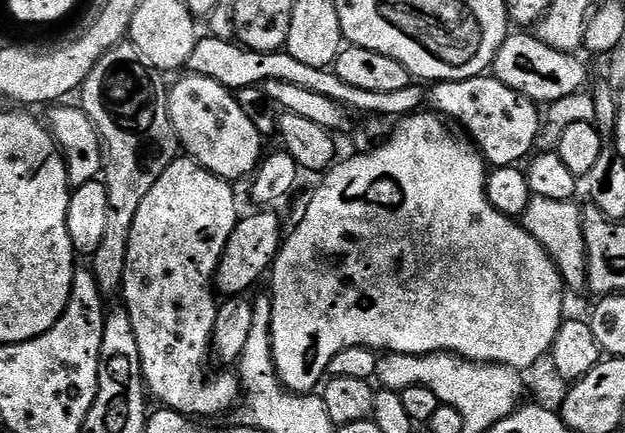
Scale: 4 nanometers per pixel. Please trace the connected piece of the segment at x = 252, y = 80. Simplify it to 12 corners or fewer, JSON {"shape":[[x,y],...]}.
{"shape":[[198,38],[187,64],[236,93],[287,81],[346,112],[408,117],[427,91],[367,93],[289,52]]}

